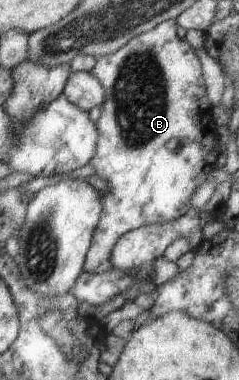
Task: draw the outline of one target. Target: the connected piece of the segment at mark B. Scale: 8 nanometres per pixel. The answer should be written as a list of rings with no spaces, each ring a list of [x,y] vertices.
[[[165,20],[158,23],[153,29],[144,31],[138,36],[132,37],[129,41],[126,41],[125,45],[122,45],[117,51],[96,58],[96,63],[89,71],[103,86],[104,100],[101,104],[100,116],[94,123],[98,133],[96,150],[88,163],[93,165],[95,175],[107,182],[109,193],[100,195],[102,210],[92,235],[91,245],[86,251],[83,264],[83,270],[85,271],[98,274],[110,270],[112,268],[112,263],[110,262],[111,248],[117,239],[125,232],[149,224],[168,222],[176,217],[182,216],[190,207],[188,201],[193,191],[195,191],[195,187],[205,181],[205,176],[210,169],[216,168],[214,157],[218,155],[220,144],[213,142],[216,133],[216,125],[213,123],[213,113],[211,111],[213,106],[206,98],[206,85],[202,78],[199,58],[195,55],[194,49],[184,40],[184,38],[177,37],[177,33],[175,32],[176,27],[175,20]]]

